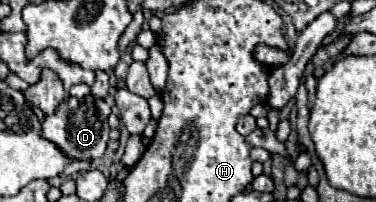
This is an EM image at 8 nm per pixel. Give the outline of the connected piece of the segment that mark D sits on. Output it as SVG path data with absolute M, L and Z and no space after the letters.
M92 95L80 99L80 107L78 107L78 99L66 97L64 103L60 103L60 107L56 109L56 113L46 117L46 121L42 123L42 135L44 139L56 143L72 159L86 159L86 161L98 159L104 155L108 143L108 133L110 133L108 115L110 115L110 107L104 101L94 99Z

